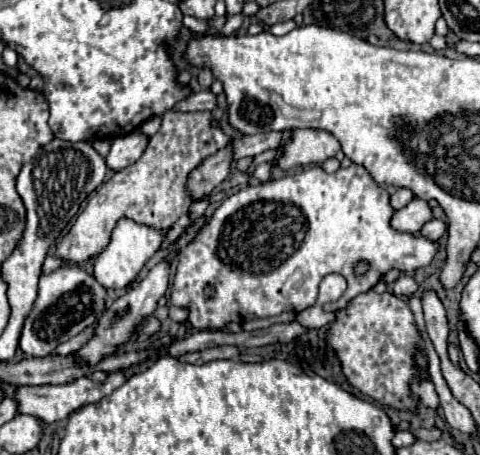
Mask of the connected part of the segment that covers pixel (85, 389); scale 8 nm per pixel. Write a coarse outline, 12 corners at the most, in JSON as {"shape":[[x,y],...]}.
{"shape":[[124,373],[106,383],[80,377],[68,385],[20,387],[18,411],[46,423],[124,385]]}

